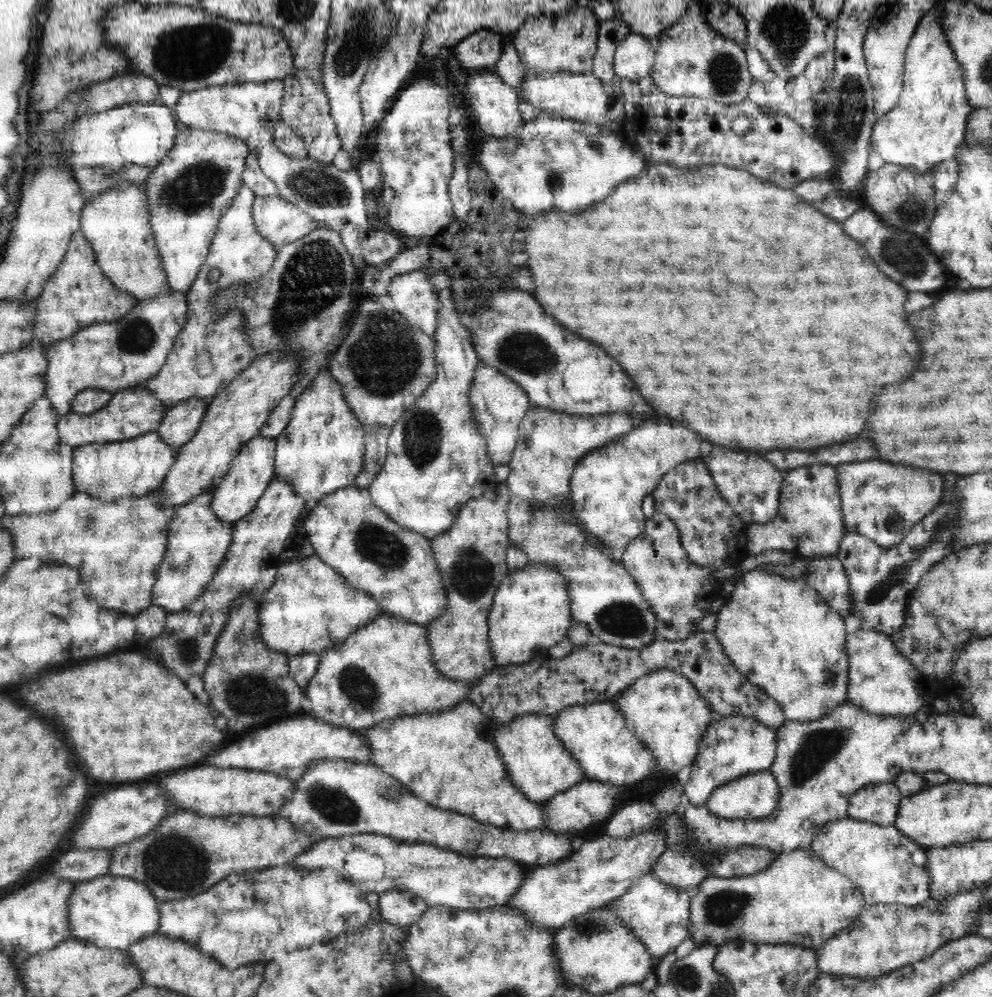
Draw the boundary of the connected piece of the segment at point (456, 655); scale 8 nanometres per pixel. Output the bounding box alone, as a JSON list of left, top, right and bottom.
[426,481,511,683]

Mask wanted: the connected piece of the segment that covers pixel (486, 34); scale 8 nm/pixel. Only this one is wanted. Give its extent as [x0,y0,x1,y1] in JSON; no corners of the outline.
[454,29,502,71]

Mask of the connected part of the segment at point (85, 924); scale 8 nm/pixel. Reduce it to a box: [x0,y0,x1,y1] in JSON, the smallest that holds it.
[68,876,159,952]

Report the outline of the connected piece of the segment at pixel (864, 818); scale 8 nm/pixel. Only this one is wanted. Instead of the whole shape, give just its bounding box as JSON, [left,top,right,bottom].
[846,782,902,826]

